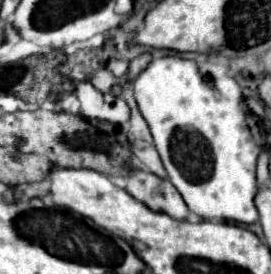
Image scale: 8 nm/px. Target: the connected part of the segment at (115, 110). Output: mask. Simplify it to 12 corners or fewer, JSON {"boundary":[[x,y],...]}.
{"boundary":[[79,82],[79,114],[115,124],[131,118],[121,96],[101,94]]}

